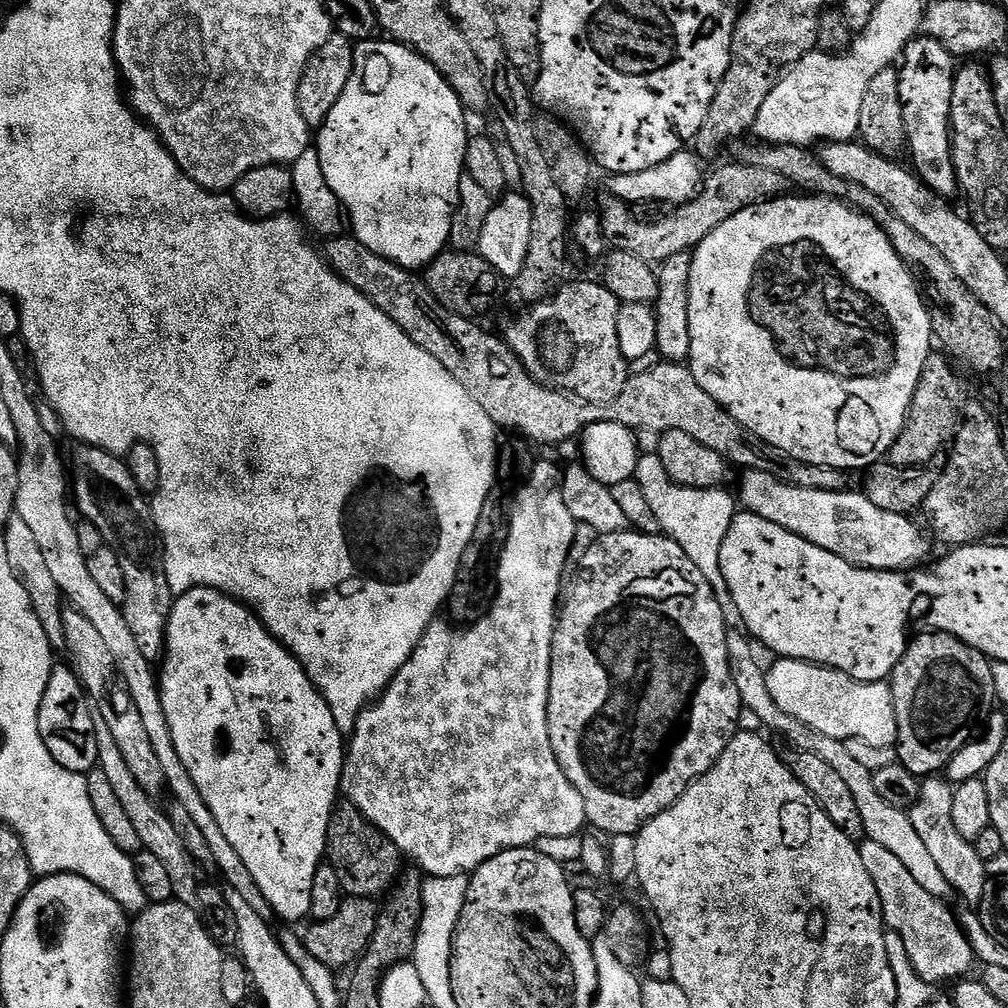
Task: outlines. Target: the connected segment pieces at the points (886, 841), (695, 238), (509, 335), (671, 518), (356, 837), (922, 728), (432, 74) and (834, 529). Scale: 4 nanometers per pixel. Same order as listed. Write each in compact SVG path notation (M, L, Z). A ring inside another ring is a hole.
M736 630L729 631L728 653L732 659L732 677L738 686L740 701L744 704L745 709L749 713L752 711L770 731L777 732L780 736L785 736L796 747L796 750L812 752L834 767L835 771L844 779L846 786L848 786L853 800L853 807L856 812L858 810L862 826L867 834L865 837L869 841L879 844L901 859L905 857L905 844L906 847L912 848L913 861L911 860L911 863L913 865L931 865L932 856L928 852L926 842L914 828L911 817L903 809L896 809L892 804L887 803L885 798L878 794L874 774L869 765L866 762L865 765L858 760L850 752L849 748L851 747L845 741L830 738L829 735L814 730L814 726L806 726L806 722L798 722L798 718L786 714L786 710L782 710L782 706L778 706L774 702L774 698L768 689L765 665L760 665L756 661L755 654L752 653L753 641L743 631L740 632L736 632Z
M739 162L724 164L717 172L707 173L704 187L690 202L679 205L669 216L652 220L647 224L635 216L633 209L617 196L604 194L598 205L604 238L609 249L634 254L642 262L653 266L664 264L683 252L691 253L715 228L722 226L726 218L742 210L763 204L766 200L777 199L789 191L790 185L782 174L762 170L762 166L750 166Z
M603 283L576 284L573 288L565 287L543 302L533 303L529 312L521 314L520 320L509 322L502 336L539 384L558 388L586 404L612 404L614 398L622 394L630 375L629 361L625 360L618 342L618 314L621 307L620 300L614 298Z
M641 455L636 468L635 480L642 486L654 514L660 522L660 531L668 539L678 542L682 550L702 570L704 577L711 582L717 593L727 593L726 578L720 569L720 551L722 542L732 525L732 519L738 514L738 500L724 488L687 488L669 480L664 463L655 455Z
M340 802L336 805L332 814L332 827L328 830L327 851L349 897L380 898L383 892L391 893L401 879L400 848L394 846L389 836L383 836L351 802Z
M927 630L909 643L904 657L894 673L894 695L901 713L908 715L908 724L920 744L932 756L949 758L974 740L975 733L987 725L998 701L991 674L993 661L983 656L977 648L971 648L964 640L948 632Z
M377 38L359 41L355 45L354 51L356 57L350 74L350 82L346 82L346 90L342 90L342 98L338 98L338 102L334 102L334 110L330 110L326 122L320 125L318 129L320 137L317 140L315 137L314 140L314 147L321 156L322 173L325 174L330 190L343 205L351 235L355 240L362 242L362 246L366 246L366 250L374 250L374 254L394 262L399 268L424 270L449 247L452 238L452 213L455 204L460 201L460 178L466 172L464 159L470 139L467 120L469 117L466 115L464 103L458 98L458 94L454 94L454 90L446 82L446 78L442 78L442 74L438 74L438 70L434 70L434 66L430 62L426 62L426 58L422 58L406 45L398 44L391 38Z
M745 471L740 480L738 500L747 511L758 518L766 518L766 522L774 522L774 526L782 526L782 530L790 530L790 534L798 534L798 538L806 538L806 542L814 542L814 546L822 546L822 550L830 550L830 554L838 554L846 562L858 568L872 568L876 572L902 572L915 569L924 560L928 552L928 544L924 536L911 524L908 516L899 516L896 512L884 512L863 491L845 490L810 490L788 484L785 480L774 478L765 472Z

